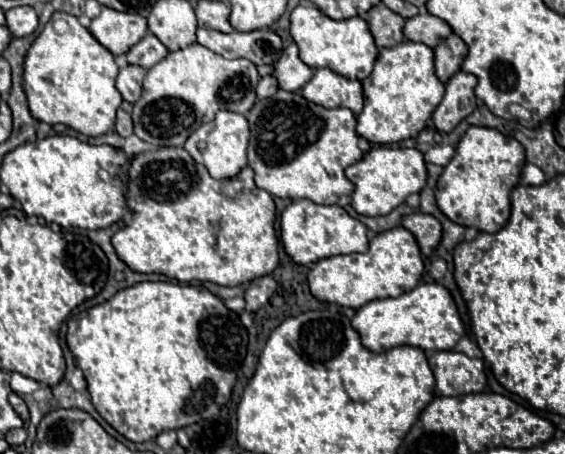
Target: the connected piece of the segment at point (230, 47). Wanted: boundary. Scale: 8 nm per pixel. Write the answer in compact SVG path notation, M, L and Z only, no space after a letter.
M198 29L196 37L198 37L200 45L208 47L210 51L214 51L226 59L244 57L244 59L250 59L254 65L274 65L278 61L278 55L282 53L282 39L272 29L256 29L250 33L232 31L230 35L222 35L220 31L210 31L210 29Z

